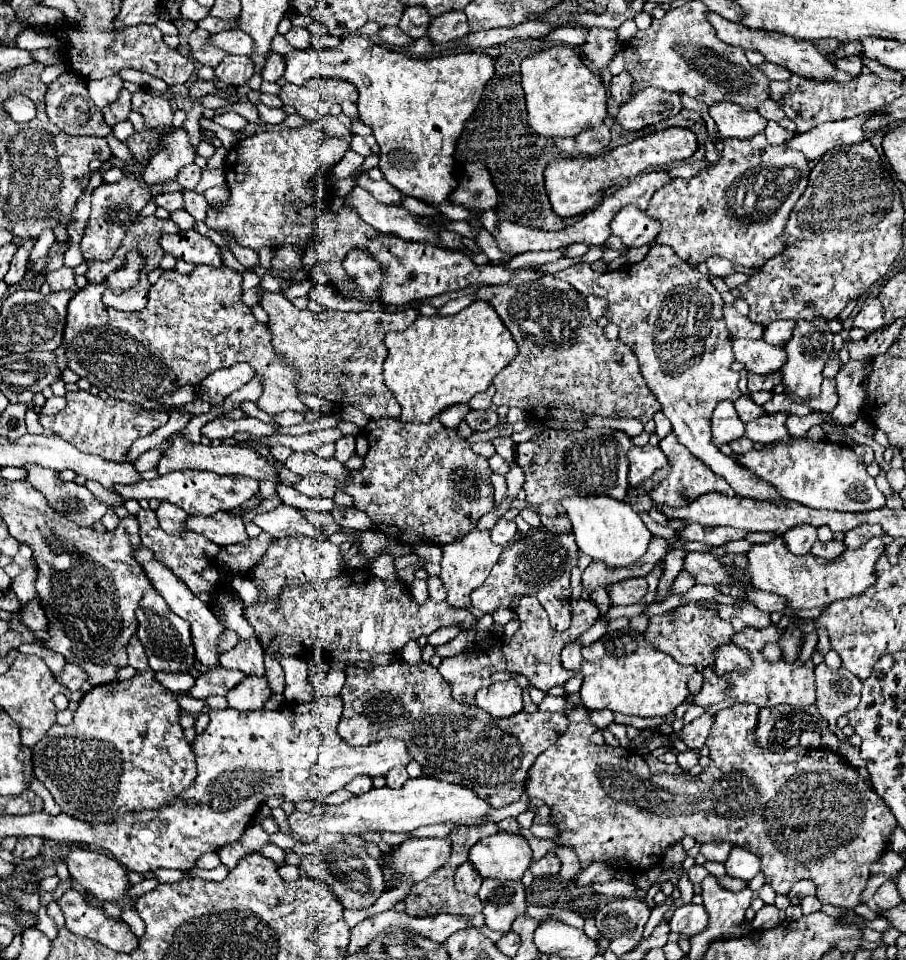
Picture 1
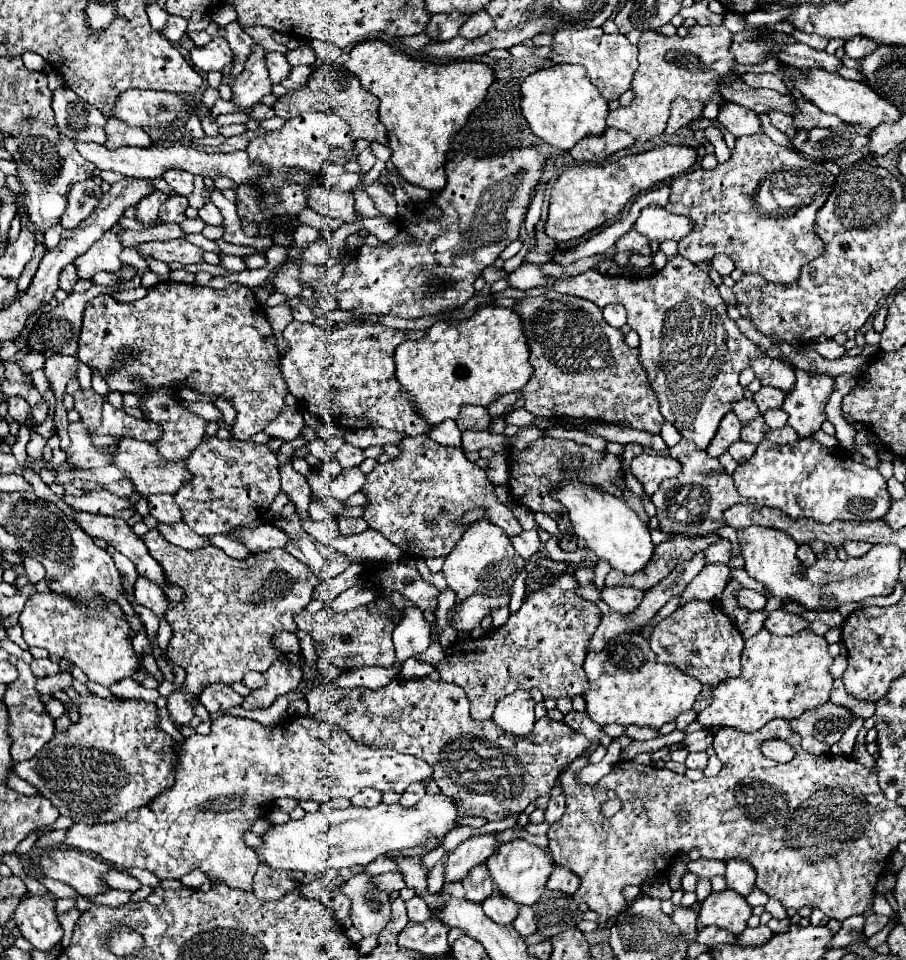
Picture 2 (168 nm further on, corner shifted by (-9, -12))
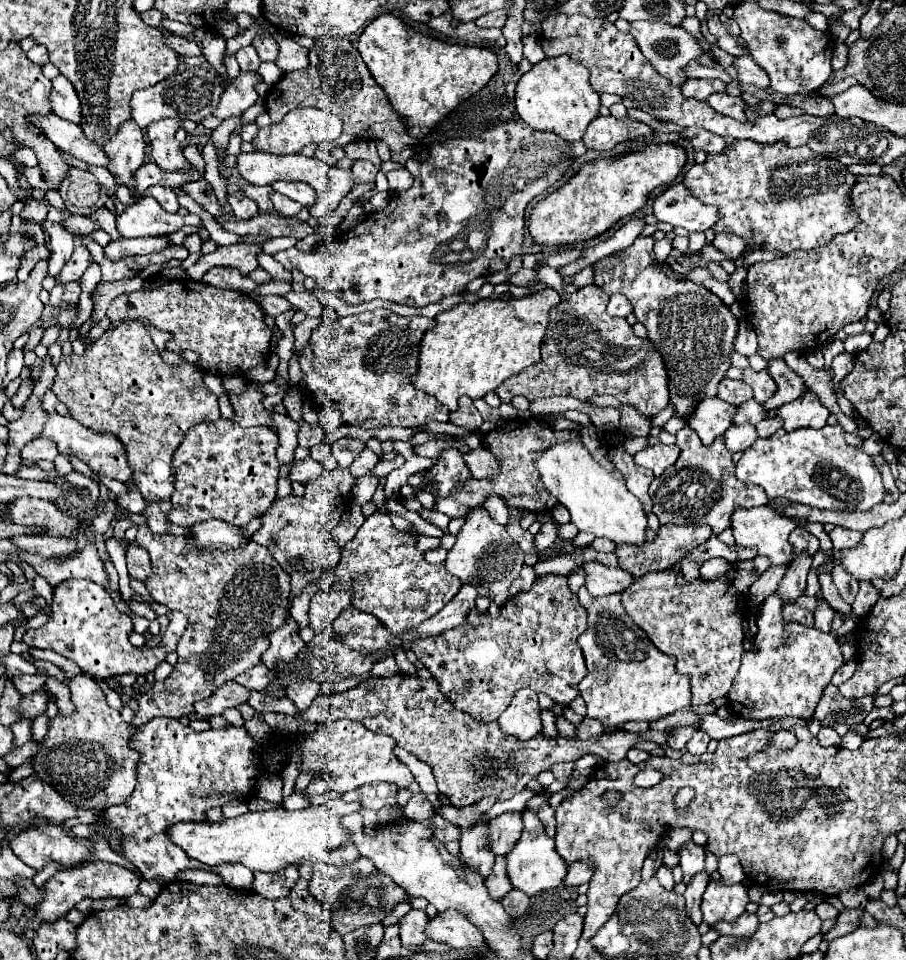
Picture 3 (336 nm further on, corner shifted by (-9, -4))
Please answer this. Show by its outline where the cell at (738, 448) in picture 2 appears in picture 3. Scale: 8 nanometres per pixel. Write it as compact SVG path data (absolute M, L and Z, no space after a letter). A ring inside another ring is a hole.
M731 425L725 431L725 443L731 453L745 451L755 443L755 439L757 439L757 431L753 425Z

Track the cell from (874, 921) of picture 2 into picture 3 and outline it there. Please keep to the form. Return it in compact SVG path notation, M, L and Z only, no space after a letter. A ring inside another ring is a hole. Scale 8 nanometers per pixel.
M843 909L837 917L835 925L823 935L823 941L833 941L839 935L847 935L859 927L859 919L863 915L863 909Z

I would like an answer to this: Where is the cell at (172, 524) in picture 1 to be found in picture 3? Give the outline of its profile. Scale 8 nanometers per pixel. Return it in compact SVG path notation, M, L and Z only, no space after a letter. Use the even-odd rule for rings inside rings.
M129 321L113 331L105 331L97 341L91 343L91 347L85 349L83 355L61 355L51 391L61 403L65 403L71 417L75 417L83 427L97 433L113 433L123 443L127 461L131 463L133 483L139 487L145 501L157 501L169 499L173 493L171 461L185 433L195 423L209 423L219 419L217 395L205 387L203 375L205 373L193 363L183 361L179 365L167 365L147 331L137 321Z

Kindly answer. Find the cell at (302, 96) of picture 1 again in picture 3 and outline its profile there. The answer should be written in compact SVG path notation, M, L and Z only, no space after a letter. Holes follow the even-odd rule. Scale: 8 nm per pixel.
M315 39L315 45L309 49L309 67L303 71L285 73L281 81L277 81L269 89L265 99L265 109L273 123L279 123L291 109L305 105L343 117L341 135L335 141L323 141L330 143L330 151L358 141L385 141L391 149L391 161L405 165L405 161L415 153L417 145L421 143L419 139L407 135L407 125L403 117L399 117L399 113L391 107L387 93L377 85L367 65L363 63L357 47L349 39Z

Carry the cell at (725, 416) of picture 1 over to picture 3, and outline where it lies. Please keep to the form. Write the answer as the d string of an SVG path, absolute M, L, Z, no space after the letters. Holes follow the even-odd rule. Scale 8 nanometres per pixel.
M707 397L699 407L695 407L695 415L687 419L687 425L697 431L699 439L703 445L711 445L715 437L723 435L727 427L731 425L731 419L735 415L735 407L717 399L717 397Z

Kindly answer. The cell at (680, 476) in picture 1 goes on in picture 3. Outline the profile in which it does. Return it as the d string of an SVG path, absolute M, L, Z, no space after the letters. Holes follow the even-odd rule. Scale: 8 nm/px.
M683 427L677 433L677 445L681 449L679 459L675 461L675 465L667 467L665 473L657 477L649 487L653 513L659 517L661 525L709 525L713 533L719 535L729 527L731 515L737 507L755 507L769 503L769 497L765 493L749 493L747 485L739 483L739 479L735 477L731 451L727 451L723 437L705 447L693 429Z

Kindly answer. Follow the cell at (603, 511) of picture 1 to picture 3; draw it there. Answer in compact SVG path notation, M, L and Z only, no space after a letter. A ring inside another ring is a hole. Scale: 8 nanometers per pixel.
M565 441L551 445L535 459L535 469L539 471L545 489L567 507L571 513L571 523L577 525L579 531L593 533L595 537L605 537L613 543L645 543L647 515L641 501L625 487L623 479L613 477L591 457L583 441Z

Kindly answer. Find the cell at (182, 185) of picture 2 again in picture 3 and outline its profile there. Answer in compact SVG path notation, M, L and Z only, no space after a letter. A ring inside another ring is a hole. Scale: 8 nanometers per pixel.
M161 119L147 125L147 137L151 141L151 159L165 171L187 171L189 163L183 157L181 143L175 139L179 119Z

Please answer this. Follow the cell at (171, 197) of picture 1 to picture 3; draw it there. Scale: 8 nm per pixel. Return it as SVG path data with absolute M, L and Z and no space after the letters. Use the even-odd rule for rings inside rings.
M155 185L155 187L149 187L143 195L149 195L153 199L157 199L157 203L167 211L167 213L177 213L179 209L179 201L177 201L177 195L171 187L161 187L161 185Z

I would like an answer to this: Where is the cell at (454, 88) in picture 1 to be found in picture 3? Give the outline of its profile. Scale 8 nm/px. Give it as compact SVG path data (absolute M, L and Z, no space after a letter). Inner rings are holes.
M379 15L371 21L357 45L375 81L389 95L391 105L411 125L409 135L423 139L463 99L483 89L497 73L497 55L475 45L451 45L415 31L397 15Z

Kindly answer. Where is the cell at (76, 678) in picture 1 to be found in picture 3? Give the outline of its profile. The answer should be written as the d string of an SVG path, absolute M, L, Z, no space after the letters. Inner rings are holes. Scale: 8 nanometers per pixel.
M19 675L19 677L7 677L7 679L11 679L15 683L17 691L23 695L39 691L41 685L47 681L45 675Z

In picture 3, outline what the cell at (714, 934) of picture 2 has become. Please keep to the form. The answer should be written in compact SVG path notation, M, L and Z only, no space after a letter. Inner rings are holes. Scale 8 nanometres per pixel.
M743 913L735 923L717 923L715 931L721 935L753 935L759 925L757 915L753 913Z

